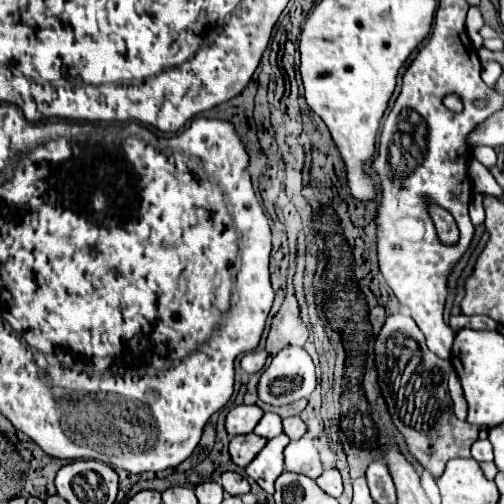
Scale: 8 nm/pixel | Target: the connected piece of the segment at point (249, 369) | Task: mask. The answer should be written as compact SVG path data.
M249 351L249 353L245 353L245 355L241 357L239 365L241 365L241 369L243 369L245 373L257 373L257 371L263 369L265 359L267 359L267 353L265 353L265 351Z

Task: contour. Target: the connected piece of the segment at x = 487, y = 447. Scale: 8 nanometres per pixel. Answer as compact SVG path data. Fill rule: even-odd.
M489 439L485 441L475 441L471 447L471 455L477 461L491 461L493 459L493 447L489 443Z

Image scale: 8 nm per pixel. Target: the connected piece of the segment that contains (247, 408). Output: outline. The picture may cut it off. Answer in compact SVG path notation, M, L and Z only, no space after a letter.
M237 405L231 409L225 417L225 429L229 437L235 435L247 435L255 429L259 419L263 417L263 411L257 405Z

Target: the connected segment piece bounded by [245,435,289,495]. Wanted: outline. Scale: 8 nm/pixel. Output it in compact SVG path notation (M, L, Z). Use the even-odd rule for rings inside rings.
M283 435L267 441L267 445L261 449L261 453L251 461L251 465L245 469L245 473L269 495L275 493L275 479L283 473L283 451L289 445L289 439Z

